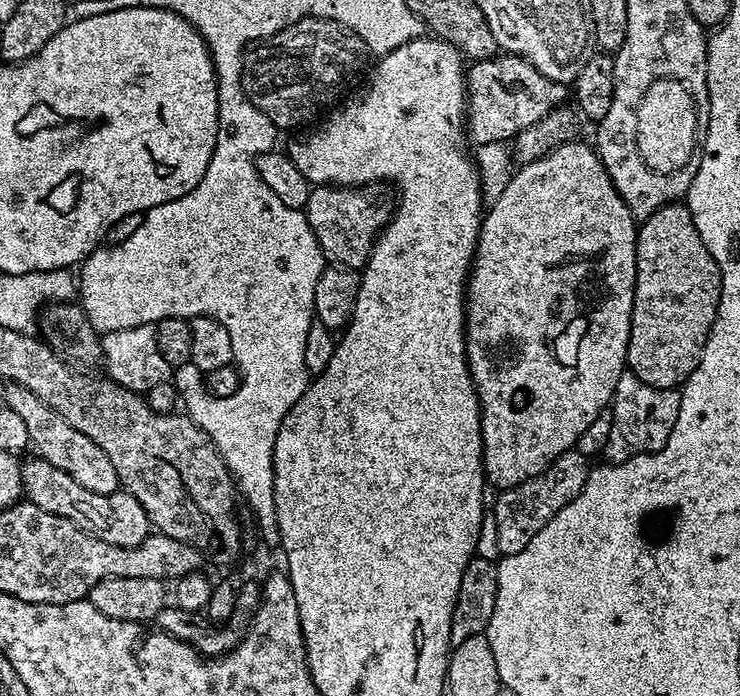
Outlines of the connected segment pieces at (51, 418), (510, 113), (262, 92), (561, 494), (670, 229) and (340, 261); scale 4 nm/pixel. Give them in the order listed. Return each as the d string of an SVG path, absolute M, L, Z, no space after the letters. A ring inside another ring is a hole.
M9 383L5 388L8 389L4 392L3 403L22 418L31 440L31 447L33 449L36 447L40 451L37 452L39 459L50 462L50 466L58 466L58 470L66 470L66 474L70 474L70 478L74 478L74 482L78 482L78 486L82 486L94 494L109 496L121 487L118 470L114 470L110 458L106 458L106 454L102 454L102 446L95 444L90 438L86 438L86 434L82 434L82 430L74 430L74 426L70 426L70 422L66 422L66 418L62 418L62 414L58 414L53 408L46 406L46 402L42 402L42 398L38 398L38 394L30 394L30 390L26 390L26 386Z
M497 54L488 60L477 60L466 72L466 136L473 145L486 142L512 142L534 122L546 118L555 108L561 107L570 96L569 89L557 80L546 78L530 61L511 54Z
M305 18L247 49L242 86L248 100L254 102L254 106L258 106L258 110L262 110L277 129L296 130L315 121L321 113L331 109L349 91L348 83L355 78L364 56L366 57L364 43L354 33L342 27L339 20Z
M575 450L563 452L539 476L513 488L503 489L497 495L500 497L497 498L496 505L493 508L491 505L490 508L494 526L498 526L498 546L501 557L518 554L518 550L526 550L526 545L533 540L534 534L538 534L538 530L542 530L542 526L546 526L546 522L550 522L550 518L554 518L554 514L558 514L562 506L566 506L566 502L578 498L582 486L586 486L589 471L589 457Z
M687 203L662 206L636 233L636 285L627 367L655 388L683 385L696 369L720 301L720 268L694 226Z
M321 184L308 193L306 215L318 246L329 265L353 270L368 263L377 236L390 219L390 204L380 186L337 186Z

